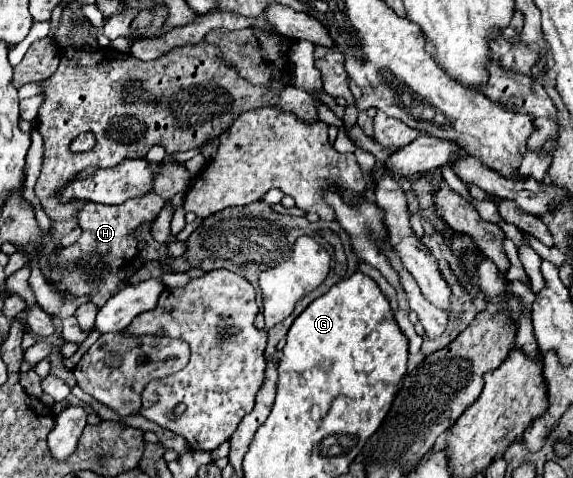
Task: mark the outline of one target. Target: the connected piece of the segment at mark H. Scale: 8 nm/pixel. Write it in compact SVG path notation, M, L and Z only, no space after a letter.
M150 192L146 196L126 200L118 206L102 206L102 204L86 204L78 212L78 226L82 228L82 236L76 244L60 248L54 258L50 258L50 274L56 290L70 292L72 296L88 296L96 308L102 308L108 298L112 298L120 290L120 276L118 272L128 266L134 256L138 256L138 240L136 230L152 222L162 206L166 204L164 198Z

